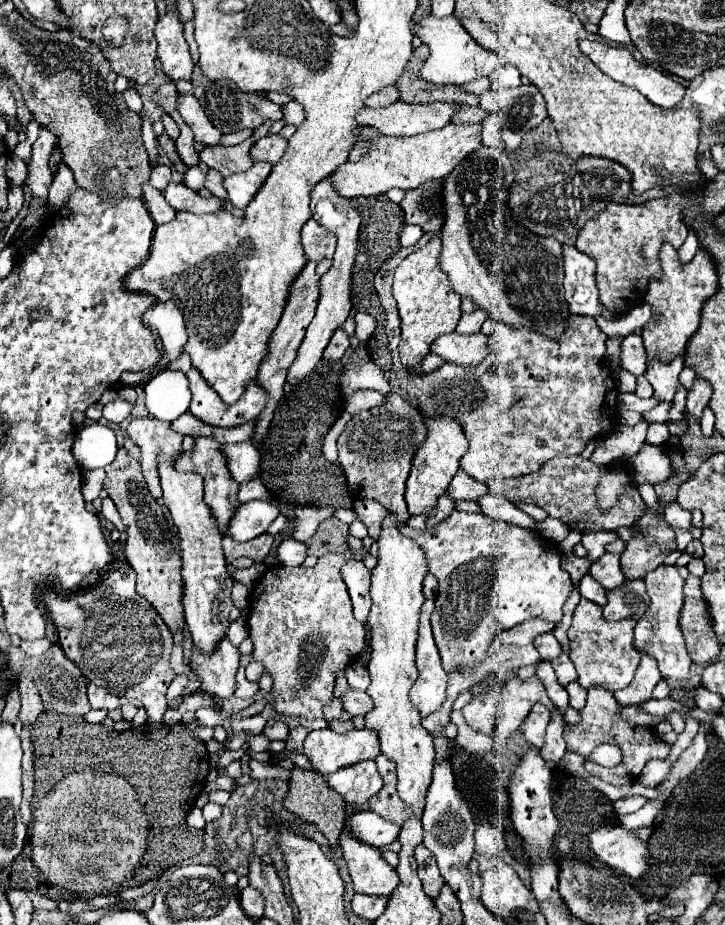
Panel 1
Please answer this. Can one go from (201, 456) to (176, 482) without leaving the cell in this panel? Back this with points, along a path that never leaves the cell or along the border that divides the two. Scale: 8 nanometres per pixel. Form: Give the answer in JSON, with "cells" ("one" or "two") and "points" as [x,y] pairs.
{"cells":"two","points":[[173,464],[179,472],[194,472],[201,475],[204,486],[204,501],[212,509],[213,516],[217,519],[217,524],[223,536]]}

